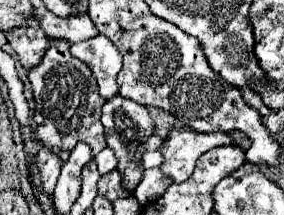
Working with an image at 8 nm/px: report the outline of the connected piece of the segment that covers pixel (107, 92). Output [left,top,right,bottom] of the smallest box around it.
[70,33,122,99]

